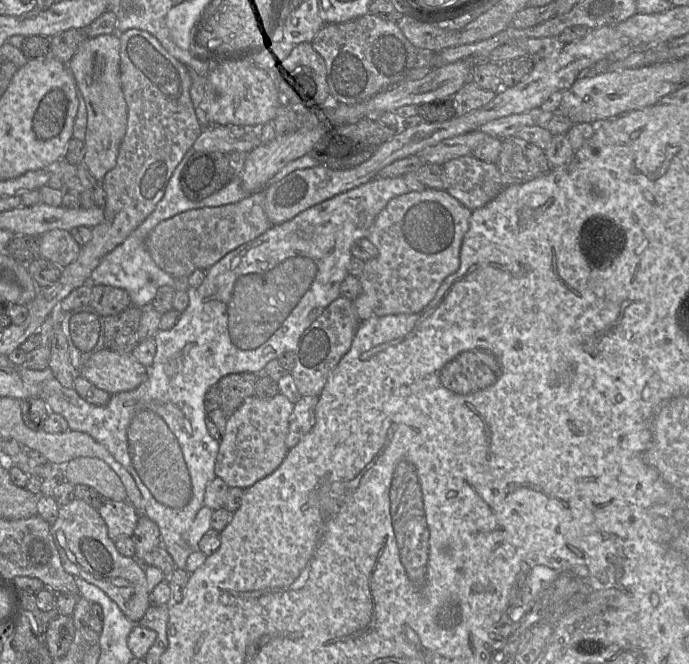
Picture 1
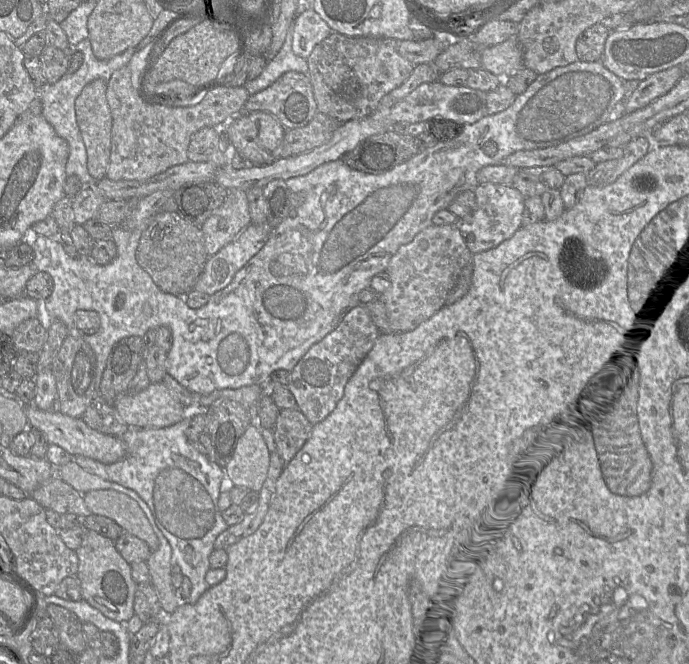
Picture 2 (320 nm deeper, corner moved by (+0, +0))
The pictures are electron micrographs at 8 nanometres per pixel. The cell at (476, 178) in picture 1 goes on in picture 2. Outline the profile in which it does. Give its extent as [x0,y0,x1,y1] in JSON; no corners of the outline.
[458,183,525,254]

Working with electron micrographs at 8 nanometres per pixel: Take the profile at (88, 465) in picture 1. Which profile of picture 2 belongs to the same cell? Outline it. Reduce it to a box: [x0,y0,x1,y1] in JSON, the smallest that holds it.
[83,489,159,552]

